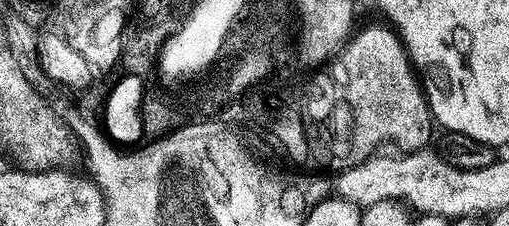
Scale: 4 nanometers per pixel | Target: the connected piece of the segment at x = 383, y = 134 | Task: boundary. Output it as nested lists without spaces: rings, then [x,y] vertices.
[[[374,25],[371,29],[358,29],[340,53],[343,66],[339,72],[348,83],[348,95],[357,117],[357,154],[366,158],[375,156],[385,141],[399,145],[402,151],[421,150],[430,137],[432,126],[430,106],[422,92],[420,78],[402,46],[402,38],[393,28],[385,28]]]

